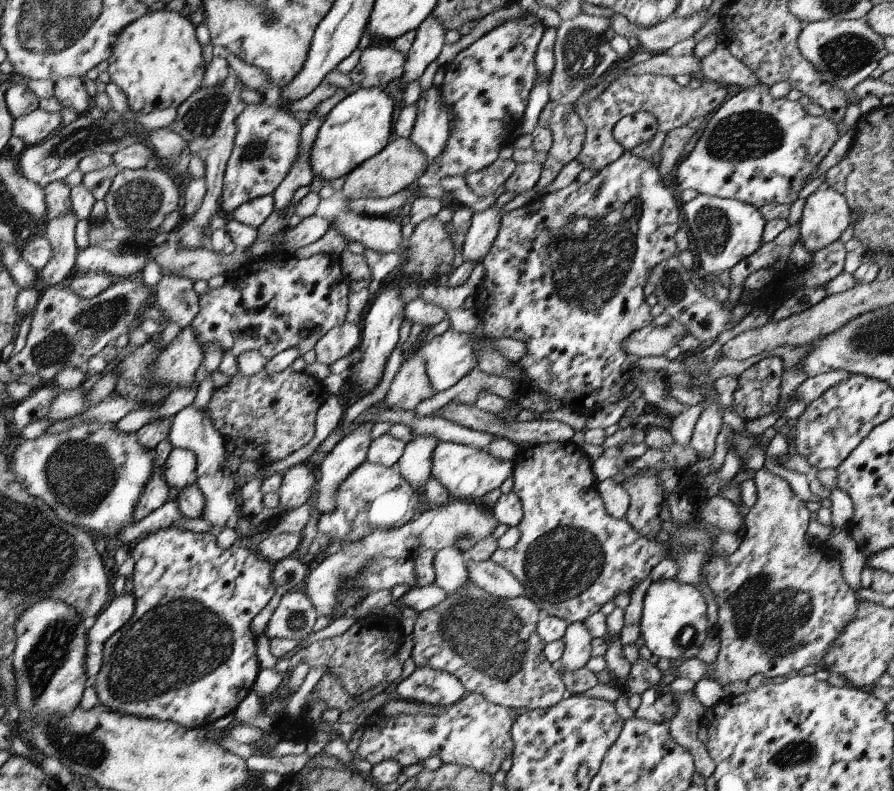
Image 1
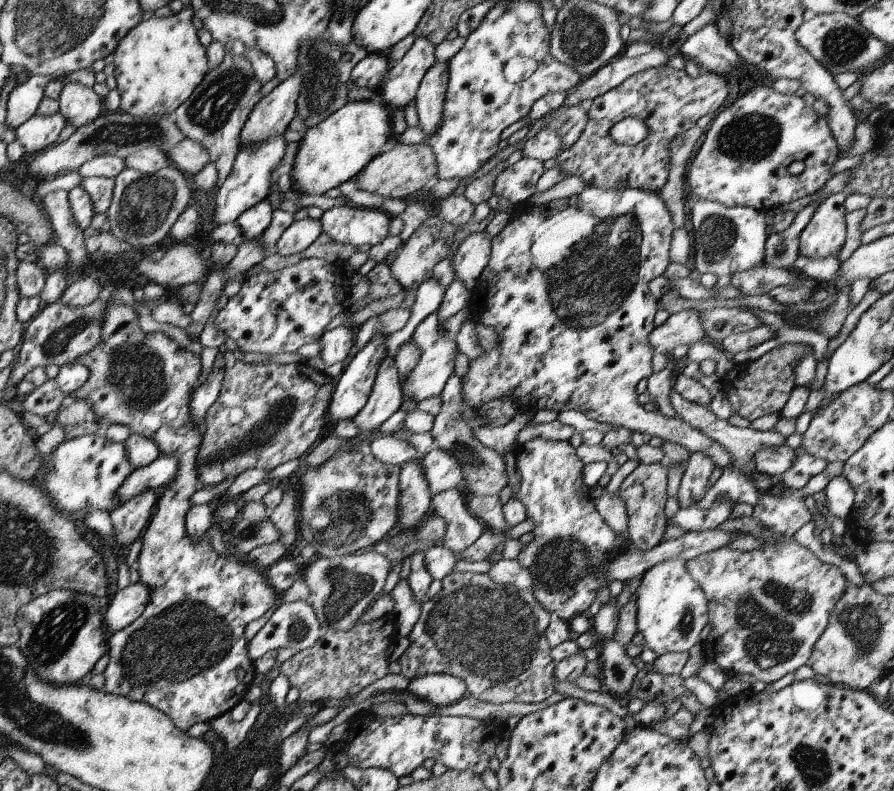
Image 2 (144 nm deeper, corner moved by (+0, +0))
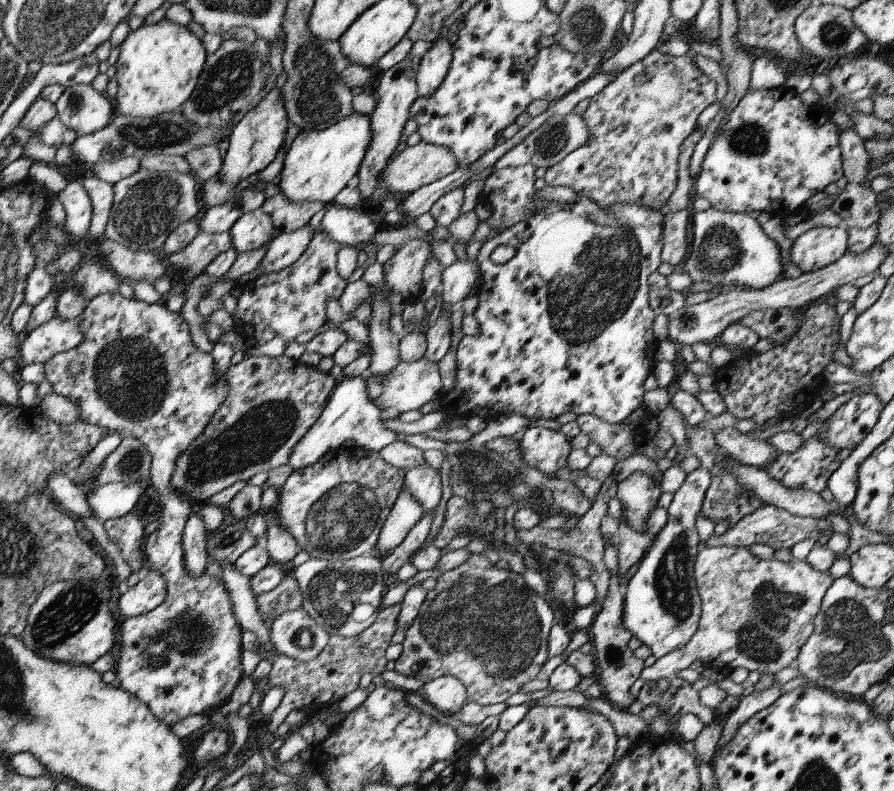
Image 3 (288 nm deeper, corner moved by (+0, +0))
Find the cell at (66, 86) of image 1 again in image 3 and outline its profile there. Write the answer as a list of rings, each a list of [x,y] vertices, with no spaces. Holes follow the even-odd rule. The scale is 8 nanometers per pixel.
[[[91,84],[65,88],[55,102],[57,118],[75,136],[87,136],[101,130],[115,114],[113,100],[107,94],[95,92]]]

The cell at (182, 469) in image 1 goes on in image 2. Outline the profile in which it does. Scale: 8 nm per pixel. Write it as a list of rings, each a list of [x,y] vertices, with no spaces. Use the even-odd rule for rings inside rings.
[[[159,456],[149,466],[133,470],[117,488],[117,504],[123,506],[143,492],[165,488],[173,480],[175,470],[177,460],[173,460],[173,456]]]

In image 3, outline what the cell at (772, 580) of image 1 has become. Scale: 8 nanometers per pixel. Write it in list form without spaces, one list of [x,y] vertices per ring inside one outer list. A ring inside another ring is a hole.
[[[701,548],[695,566],[693,566],[693,578],[697,586],[697,594],[701,600],[701,618],[697,632],[687,640],[683,648],[677,648],[663,658],[655,660],[653,666],[643,668],[641,680],[643,682],[659,682],[661,678],[673,678],[681,676],[693,662],[699,660],[707,670],[727,670],[731,674],[735,668],[745,668],[747,672],[757,672],[759,676],[765,674],[777,674],[783,668],[789,668],[797,662],[799,648],[803,648],[805,640],[813,632],[813,618],[819,612],[821,600],[831,588],[833,580],[827,572],[815,572],[811,566],[805,564],[805,560],[791,560],[787,564],[779,560],[757,560],[751,556],[747,548]]]

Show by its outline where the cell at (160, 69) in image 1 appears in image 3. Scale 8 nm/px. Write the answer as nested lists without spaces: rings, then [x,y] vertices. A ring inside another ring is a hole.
[[[169,20],[139,26],[135,32],[127,34],[119,48],[121,54],[115,62],[117,96],[113,100],[113,110],[119,116],[131,118],[153,118],[181,110],[191,92],[195,92],[195,84],[207,60],[201,40],[197,40],[185,26],[177,26]]]

